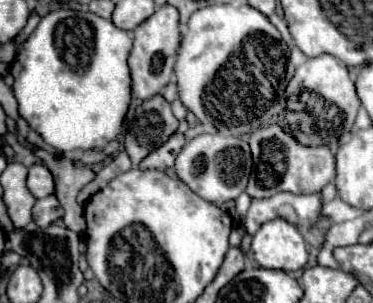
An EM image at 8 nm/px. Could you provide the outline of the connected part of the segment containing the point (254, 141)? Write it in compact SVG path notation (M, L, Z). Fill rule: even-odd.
M277 123L255 129L249 135L249 147L253 155L253 171L247 185L247 193L251 197L271 197L279 191L319 193L327 183L335 179L335 155L327 145L319 147L301 145Z

